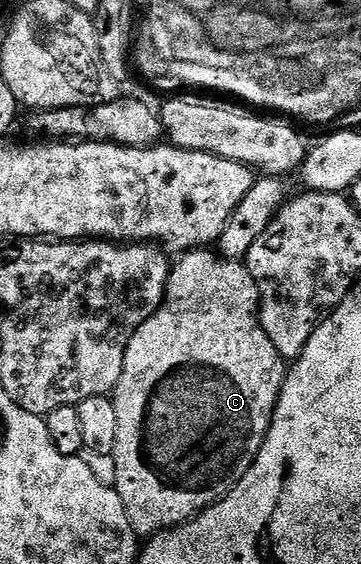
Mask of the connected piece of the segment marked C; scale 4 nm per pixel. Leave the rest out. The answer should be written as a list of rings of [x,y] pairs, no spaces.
[[[207,247],[189,249],[176,261],[179,262],[170,266],[167,275],[167,294],[163,297],[161,307],[149,319],[145,319],[145,323],[141,323],[139,330],[129,339],[125,367],[113,394],[117,411],[117,443],[111,452],[117,467],[114,487],[117,495],[121,495],[121,503],[125,503],[129,523],[139,539],[150,539],[157,533],[175,529],[193,520],[210,505],[216,505],[241,480],[261,451],[283,390],[283,380],[287,378],[285,359],[277,347],[269,343],[269,335],[265,335],[259,322],[259,288],[246,264],[239,259],[228,259]]]

